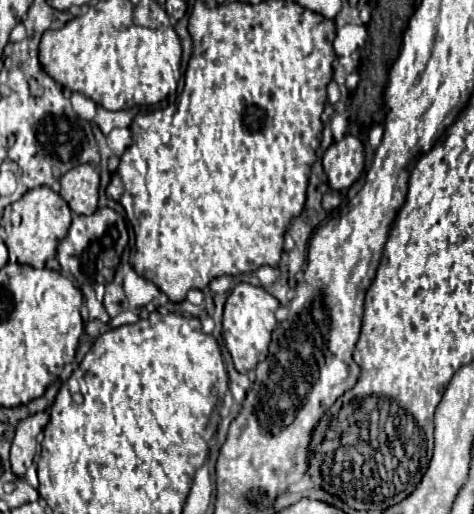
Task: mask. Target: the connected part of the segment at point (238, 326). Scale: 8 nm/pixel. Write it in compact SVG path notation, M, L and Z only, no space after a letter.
M242 282L230 292L230 296L224 304L224 342L234 360L234 368L238 372L244 374L244 372L256 368L256 364L266 358L272 330L278 324L276 316L274 316L278 306L280 306L278 300L260 286Z

